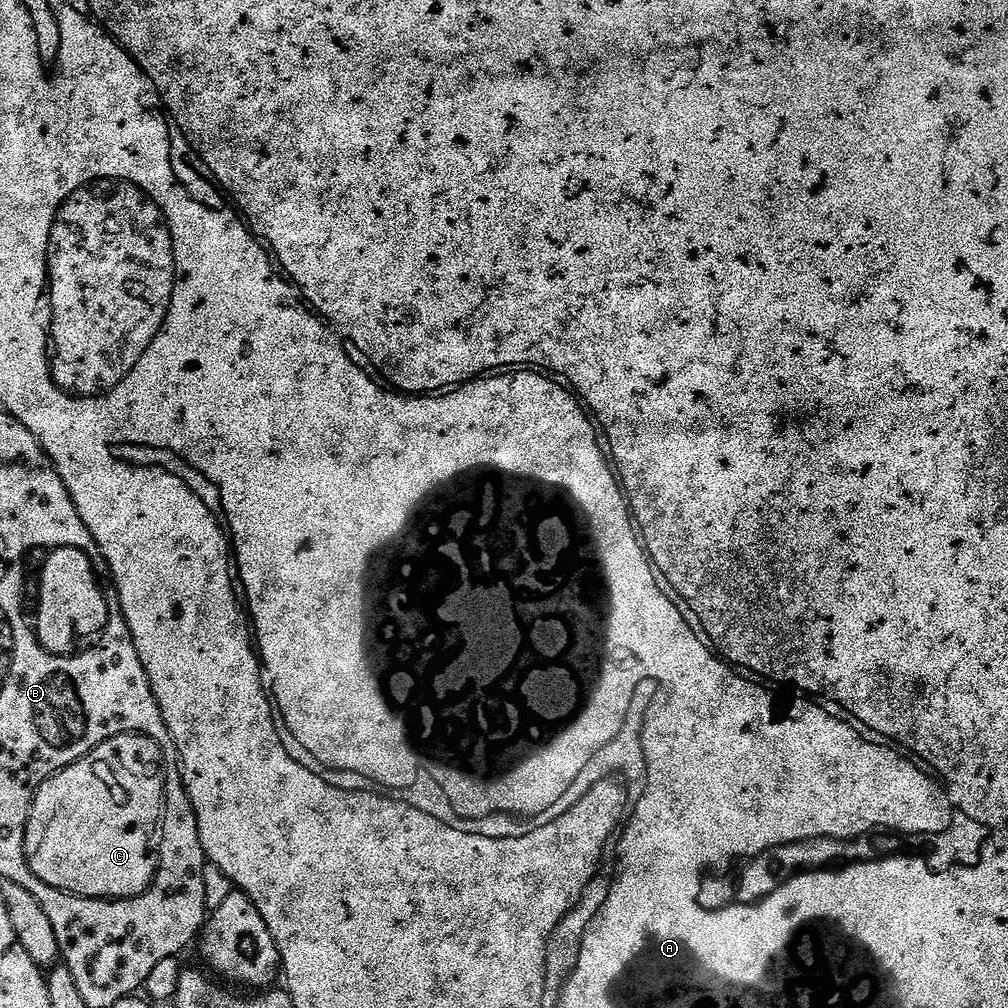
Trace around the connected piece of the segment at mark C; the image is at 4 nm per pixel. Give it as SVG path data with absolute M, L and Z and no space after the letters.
M143 734L111 736L89 756L84 756L68 768L63 768L61 772L54 773L50 779L40 784L40 789L32 800L24 843L30 870L34 870L34 874L38 874L38 878L42 878L42 882L46 882L51 888L61 888L64 892L72 892L76 896L89 896L95 900L129 900L132 896L141 896L156 876L158 860L154 855L154 845L150 842L150 837L152 828L156 828L156 812L160 812L160 804L163 801L160 797L160 752L156 752L156 747L148 744L148 739Z

